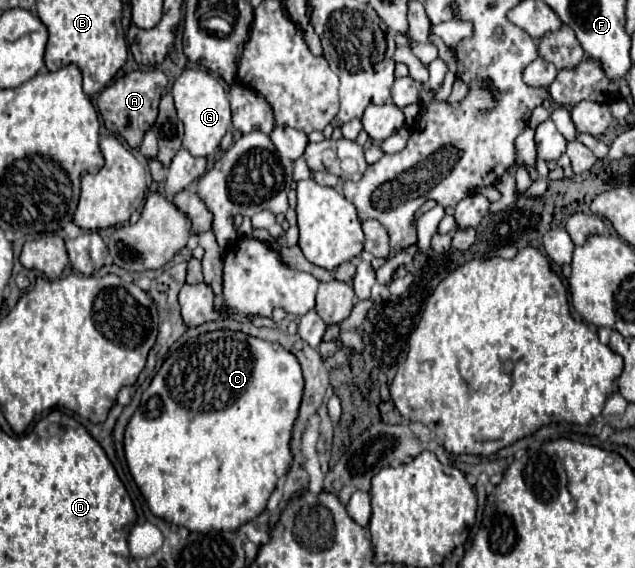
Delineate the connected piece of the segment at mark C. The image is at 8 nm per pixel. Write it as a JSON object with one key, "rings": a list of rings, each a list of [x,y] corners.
{"rings":[[[216,330],[206,332],[196,338],[190,338],[186,344],[182,344],[178,350],[174,350],[162,364],[162,368],[152,378],[150,386],[144,390],[138,410],[134,412],[132,420],[128,422],[126,434],[124,434],[124,452],[126,462],[132,472],[134,482],[138,484],[142,496],[146,498],[150,510],[154,516],[164,518],[166,522],[178,524],[188,528],[190,532],[210,532],[210,530],[236,530],[238,526],[254,520],[264,508],[266,502],[276,488],[276,482],[286,476],[292,464],[292,452],[290,452],[290,440],[292,440],[292,428],[294,420],[298,418],[298,408],[302,402],[304,392],[304,376],[298,358],[292,352],[286,352],[280,344],[258,340],[254,336],[246,336],[242,332],[234,330]]]}

